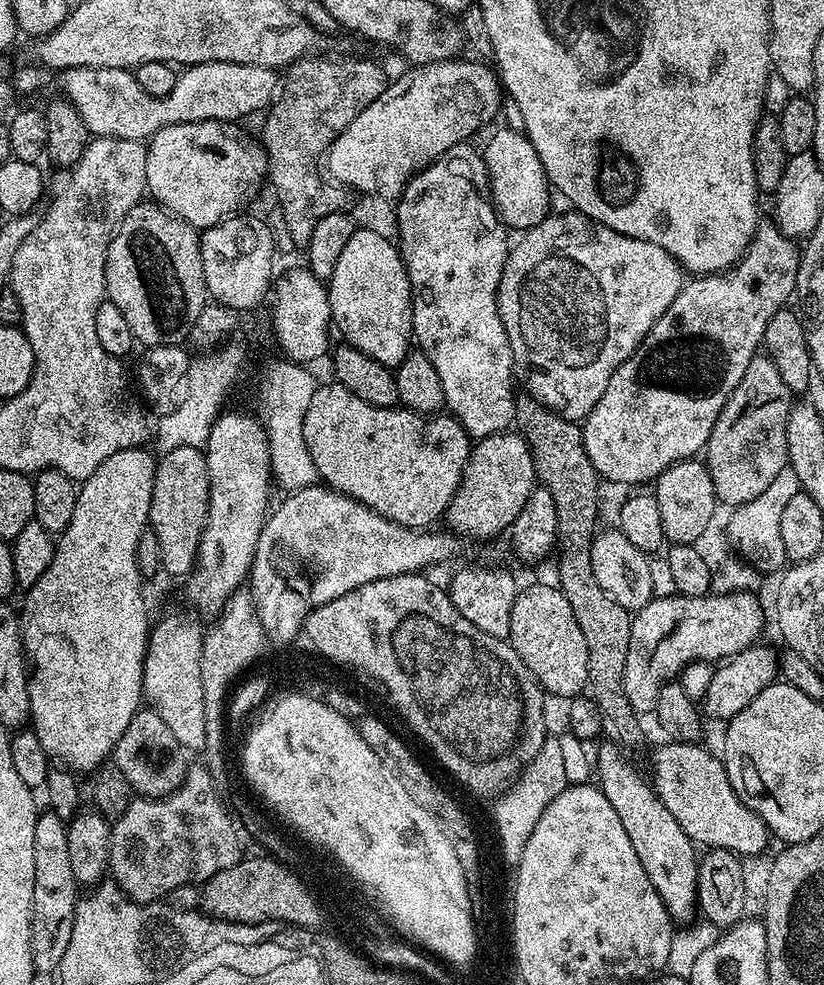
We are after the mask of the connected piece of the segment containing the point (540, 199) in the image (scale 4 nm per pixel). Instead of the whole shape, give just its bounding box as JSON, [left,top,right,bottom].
[482,126,550,230]

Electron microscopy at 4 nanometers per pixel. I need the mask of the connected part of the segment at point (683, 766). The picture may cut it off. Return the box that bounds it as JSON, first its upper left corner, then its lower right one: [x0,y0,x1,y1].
[650,742,770,858]

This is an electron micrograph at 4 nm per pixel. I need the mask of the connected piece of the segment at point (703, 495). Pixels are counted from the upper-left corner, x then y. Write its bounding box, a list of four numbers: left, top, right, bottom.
[654,459,718,545]

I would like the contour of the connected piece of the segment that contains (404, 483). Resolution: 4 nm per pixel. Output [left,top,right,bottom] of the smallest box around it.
[304,382,470,530]

